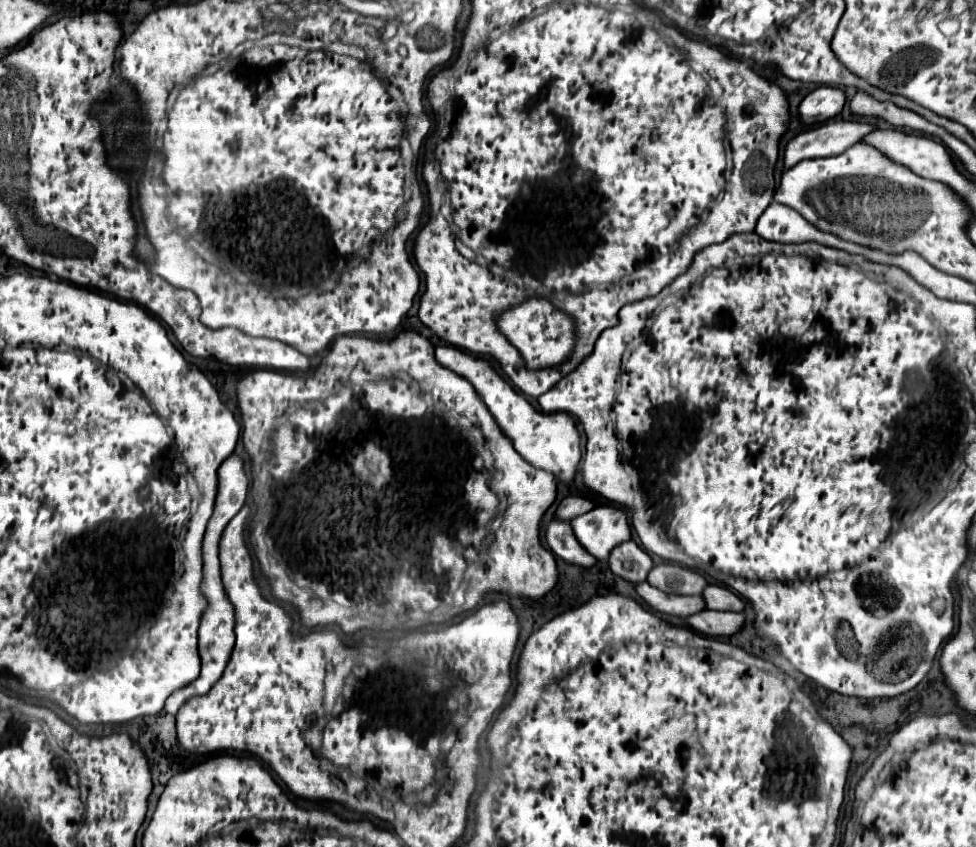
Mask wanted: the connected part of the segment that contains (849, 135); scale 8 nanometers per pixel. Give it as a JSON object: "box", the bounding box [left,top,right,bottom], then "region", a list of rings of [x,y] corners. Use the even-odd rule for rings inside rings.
{"box":[783,120,875,168],"region":[[[833,120],[819,128],[801,132],[785,148],[785,158],[783,158],[785,168],[791,168],[807,158],[825,158],[825,156],[843,154],[847,148],[861,142],[873,130],[875,124]]]}

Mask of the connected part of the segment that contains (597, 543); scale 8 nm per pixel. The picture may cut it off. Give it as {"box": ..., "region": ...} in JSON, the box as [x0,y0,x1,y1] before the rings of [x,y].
{"box":[571,506,631,560],"region":[[[599,506],[599,508],[591,510],[589,514],[573,518],[571,526],[573,526],[573,532],[579,538],[579,542],[599,560],[607,560],[615,546],[631,540],[627,516],[625,516],[625,512],[621,508],[615,508],[615,506]]]}

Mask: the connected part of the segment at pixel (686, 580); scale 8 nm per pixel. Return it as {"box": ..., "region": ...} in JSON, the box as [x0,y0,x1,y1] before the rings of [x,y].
{"box":[647,564,709,594],"region":[[[657,564],[649,572],[647,582],[667,594],[703,594],[709,586],[703,574],[679,564]]]}

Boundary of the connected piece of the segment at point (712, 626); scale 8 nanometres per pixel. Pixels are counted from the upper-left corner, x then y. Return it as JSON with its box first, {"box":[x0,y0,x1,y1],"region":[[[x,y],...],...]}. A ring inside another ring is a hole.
{"box":[687,610,745,636],"region":[[[707,610],[707,614],[689,616],[687,624],[707,636],[733,636],[745,624],[745,614],[741,612],[715,612]]]}

